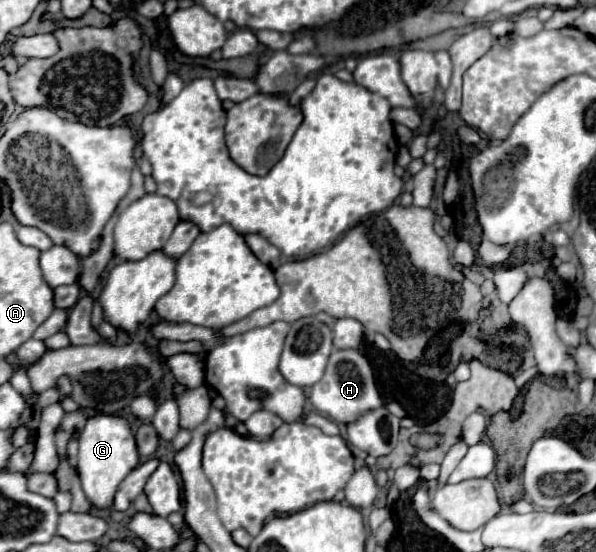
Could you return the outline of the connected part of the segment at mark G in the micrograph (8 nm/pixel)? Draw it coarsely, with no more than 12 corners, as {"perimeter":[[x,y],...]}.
{"perimeter":[[87,419],[79,479],[95,507],[139,463],[129,421]]}

